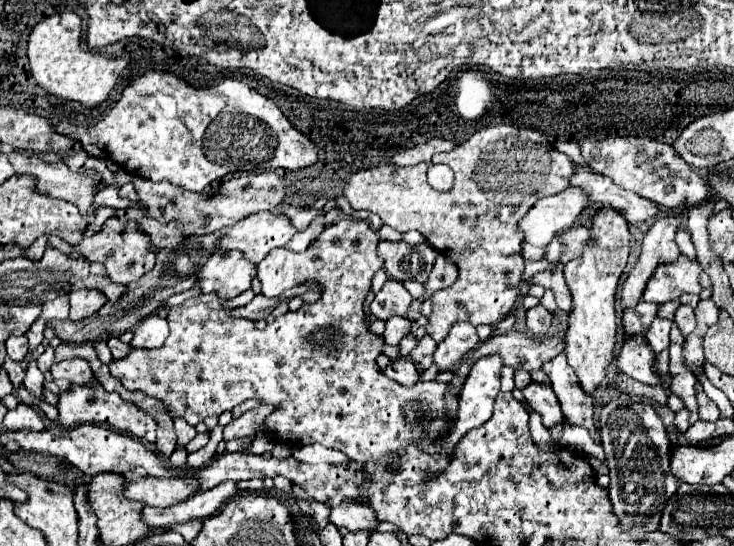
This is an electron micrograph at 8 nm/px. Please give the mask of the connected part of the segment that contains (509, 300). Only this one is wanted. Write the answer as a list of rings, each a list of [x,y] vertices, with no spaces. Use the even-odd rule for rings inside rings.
[[[510,125],[484,127],[476,131],[466,143],[454,147],[450,153],[434,155],[430,163],[418,163],[414,167],[378,165],[358,171],[346,181],[344,197],[354,211],[364,209],[376,213],[380,215],[384,225],[400,233],[412,229],[420,231],[436,251],[444,253],[458,265],[458,281],[452,287],[436,291],[432,295],[432,313],[428,315],[426,333],[438,343],[458,321],[468,321],[472,325],[496,325],[510,315],[518,301],[518,285],[524,271],[524,259],[520,255],[522,231],[518,229],[518,221],[540,197],[564,191],[576,165],[564,153],[556,149],[548,151],[548,139],[540,139],[540,135],[532,129],[520,129]],[[430,163],[446,163],[448,167],[452,167],[456,181],[450,193],[438,193],[426,183],[426,171]]]

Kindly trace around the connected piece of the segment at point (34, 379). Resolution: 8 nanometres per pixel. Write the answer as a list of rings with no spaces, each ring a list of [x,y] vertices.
[[[32,361],[26,369],[26,379],[24,379],[24,387],[30,391],[30,395],[34,395],[36,399],[44,399],[42,391],[44,391],[44,375],[40,373],[40,369],[36,367],[36,361]]]

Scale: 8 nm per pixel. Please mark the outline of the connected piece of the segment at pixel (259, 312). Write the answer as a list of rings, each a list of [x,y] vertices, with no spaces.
[[[258,295],[258,297],[254,297],[248,305],[238,307],[238,309],[232,309],[230,314],[235,318],[258,321],[258,319],[268,317],[268,315],[274,311],[274,307],[276,307],[278,303],[280,303],[280,299],[278,299],[278,297],[268,299],[268,297],[264,297],[264,295]]]

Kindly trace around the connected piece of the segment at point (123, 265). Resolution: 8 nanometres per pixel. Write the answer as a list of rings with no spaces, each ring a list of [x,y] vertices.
[[[108,219],[106,227],[80,241],[76,247],[66,247],[66,253],[80,253],[82,257],[86,257],[90,263],[102,263],[108,271],[108,277],[114,281],[114,283],[122,283],[122,285],[128,285],[132,281],[138,281],[146,271],[150,271],[154,267],[154,259],[156,259],[156,253],[148,249],[150,245],[150,239],[138,231],[136,223],[128,223],[126,227],[120,227],[118,229],[118,221],[116,219]]]

